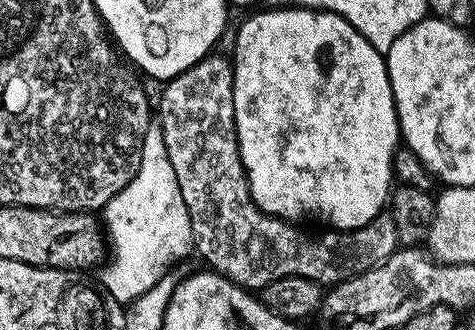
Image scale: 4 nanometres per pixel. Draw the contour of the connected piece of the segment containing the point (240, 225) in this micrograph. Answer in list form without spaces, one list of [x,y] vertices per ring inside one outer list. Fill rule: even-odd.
[[[218,55],[205,56],[201,62],[193,64],[179,76],[165,81],[162,101],[159,104],[157,101],[156,104],[157,115],[158,112],[162,115],[160,127],[168,158],[172,162],[184,204],[188,206],[197,255],[202,255],[213,271],[247,290],[261,290],[272,282],[289,276],[312,278],[317,284],[333,286],[341,280],[351,280],[352,277],[383,264],[400,247],[396,222],[389,211],[379,212],[376,218],[372,218],[372,222],[362,228],[322,230],[317,236],[314,232],[305,232],[297,223],[282,220],[279,216],[269,216],[256,206],[238,149],[238,127],[234,121],[232,102],[234,64]]]

